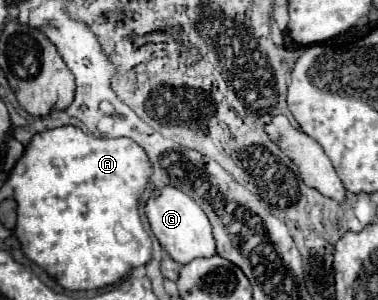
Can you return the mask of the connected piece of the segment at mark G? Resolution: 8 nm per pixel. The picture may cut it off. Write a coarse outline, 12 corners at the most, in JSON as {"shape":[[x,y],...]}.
{"shape":[[169,186],[145,204],[151,232],[175,262],[215,254],[199,204]]}

